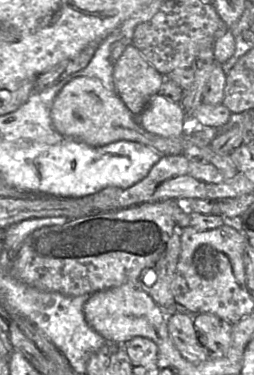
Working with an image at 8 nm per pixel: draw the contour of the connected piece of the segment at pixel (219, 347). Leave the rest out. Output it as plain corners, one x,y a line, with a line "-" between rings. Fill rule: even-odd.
212,313
194,315
193,323
200,343
212,356
227,352
232,340
232,324

